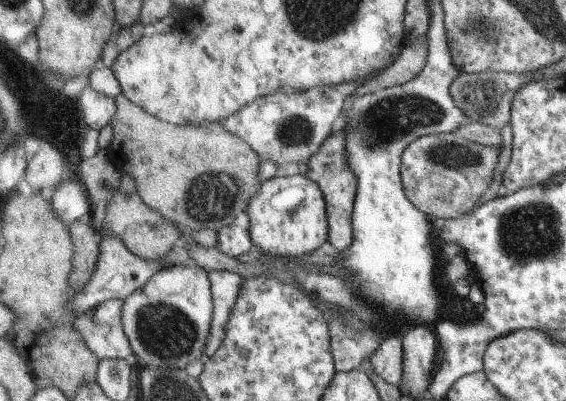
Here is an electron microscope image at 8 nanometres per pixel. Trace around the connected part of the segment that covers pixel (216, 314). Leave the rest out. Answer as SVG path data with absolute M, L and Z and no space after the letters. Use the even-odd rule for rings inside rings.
M222 270L209 271L209 279L213 292L213 325L206 347L208 358L222 346L226 338L230 317L246 280L236 272Z

